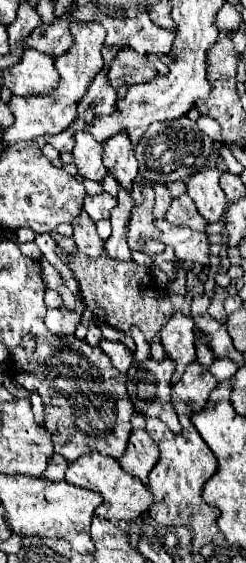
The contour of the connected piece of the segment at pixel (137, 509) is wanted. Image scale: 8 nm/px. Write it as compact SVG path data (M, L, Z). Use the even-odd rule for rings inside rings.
M100 453L82 455L74 463L70 463L70 467L66 471L66 481L76 487L84 487L84 489L92 489L92 491L100 493L104 503L96 509L96 515L110 519L110 521L134 521L134 519L142 517L154 501L150 489L138 477L126 473L114 457L106 457Z

